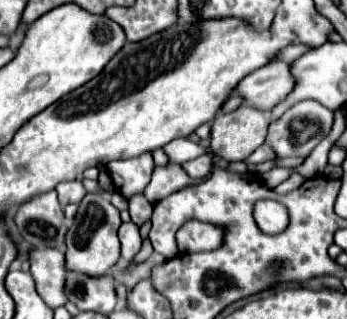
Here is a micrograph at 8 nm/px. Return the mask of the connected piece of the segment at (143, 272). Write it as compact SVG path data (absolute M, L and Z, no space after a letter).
M153 251L151 257L149 257L147 261L141 261L141 263L123 263L123 265L121 265L121 261L119 261L119 263L115 263L115 265L111 267L111 275L115 277L117 283L123 283L123 285L129 289L129 287L133 287L135 283L139 283L141 279L149 277L151 267L157 265L157 263L161 263L163 259L165 259L163 255L159 255L159 253Z

